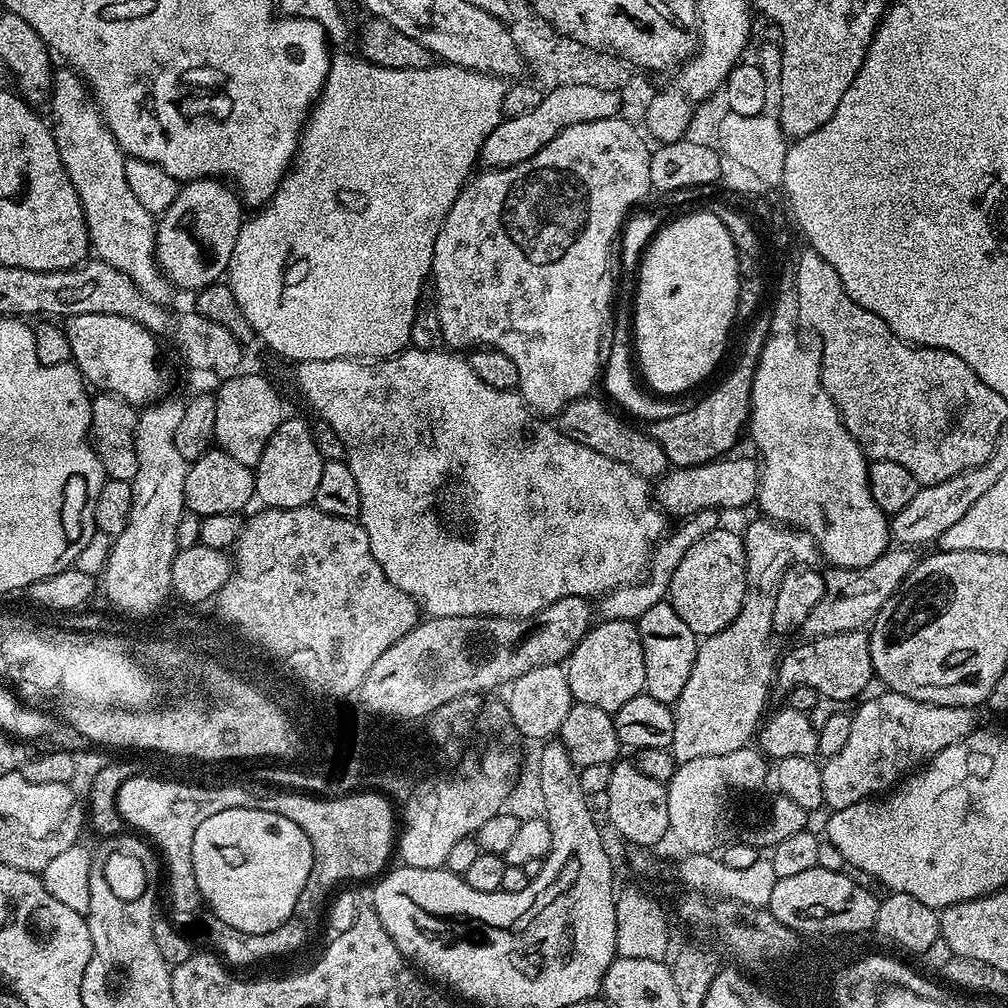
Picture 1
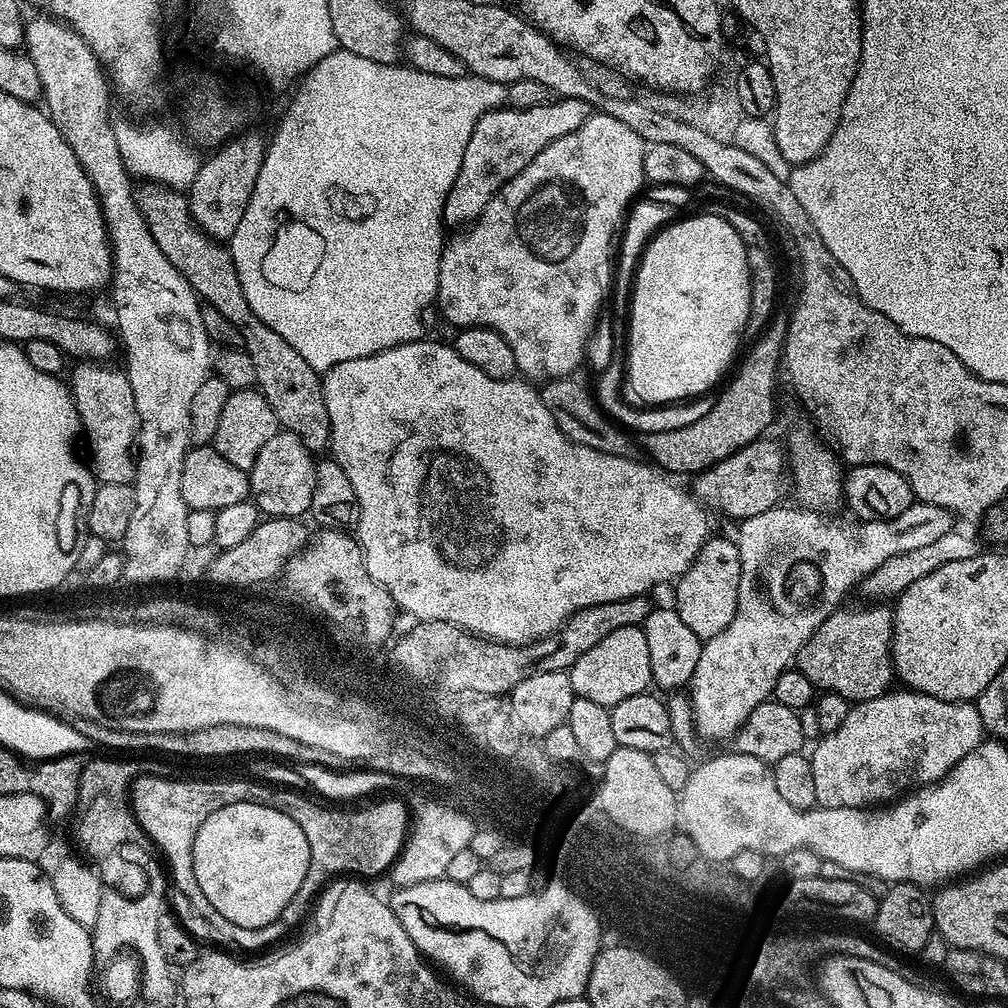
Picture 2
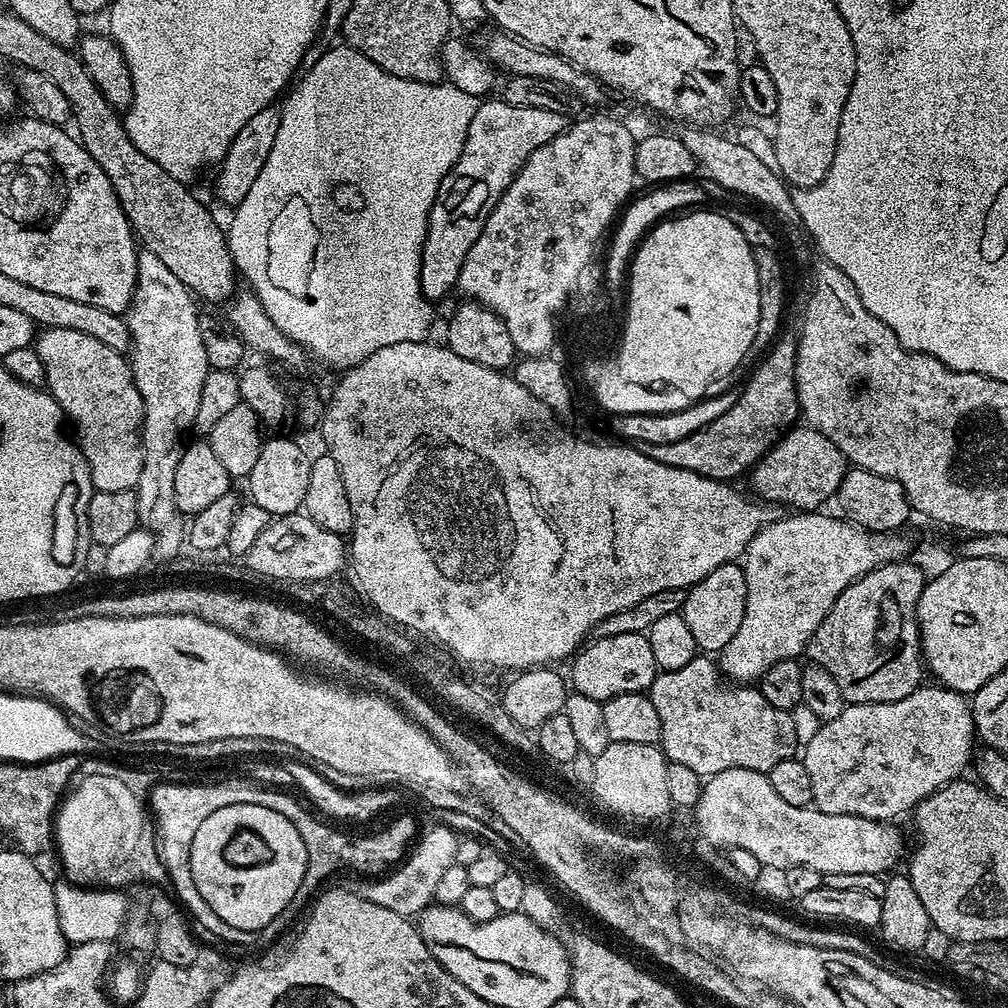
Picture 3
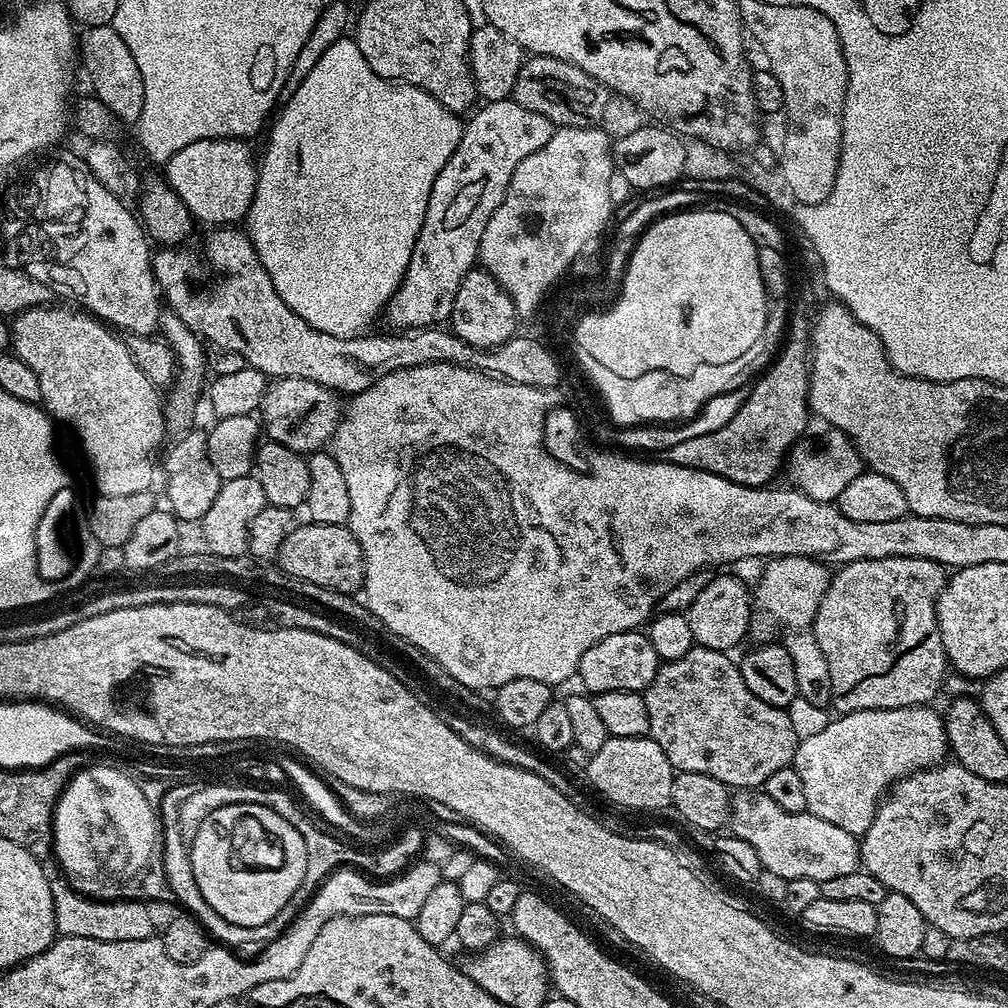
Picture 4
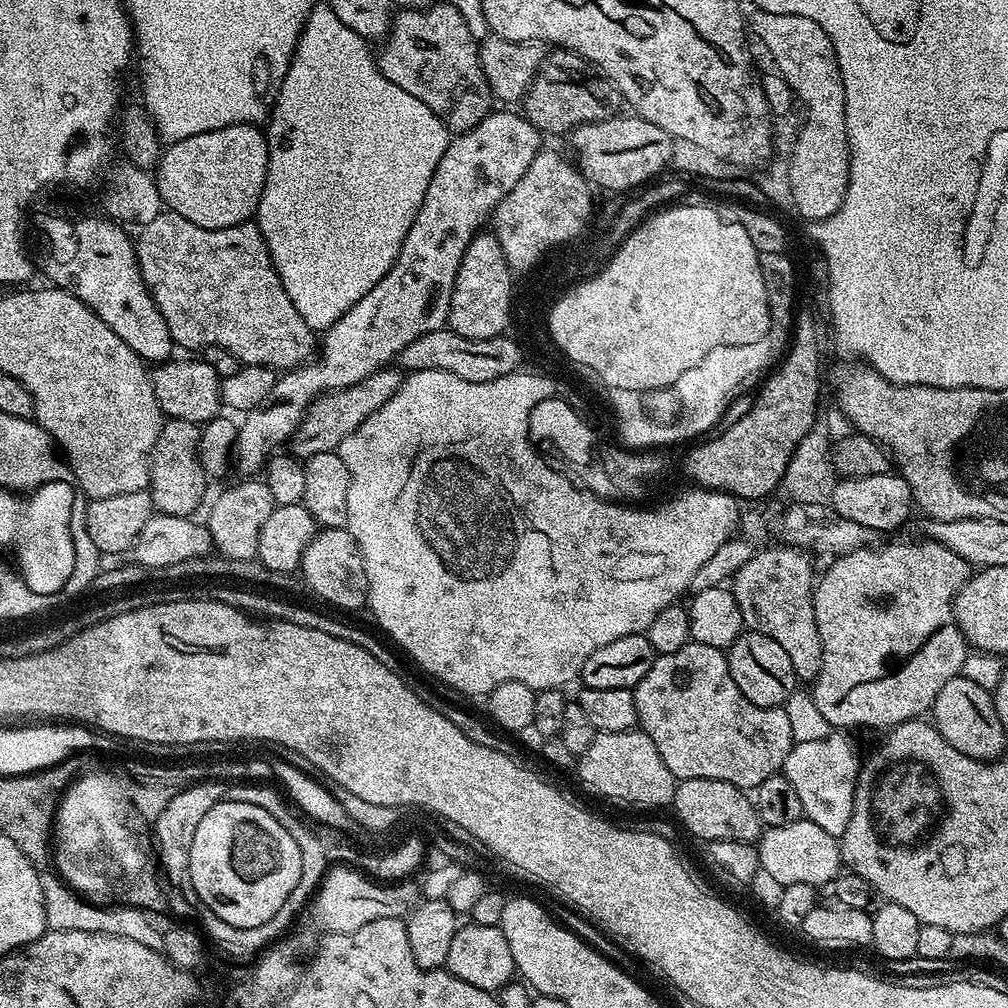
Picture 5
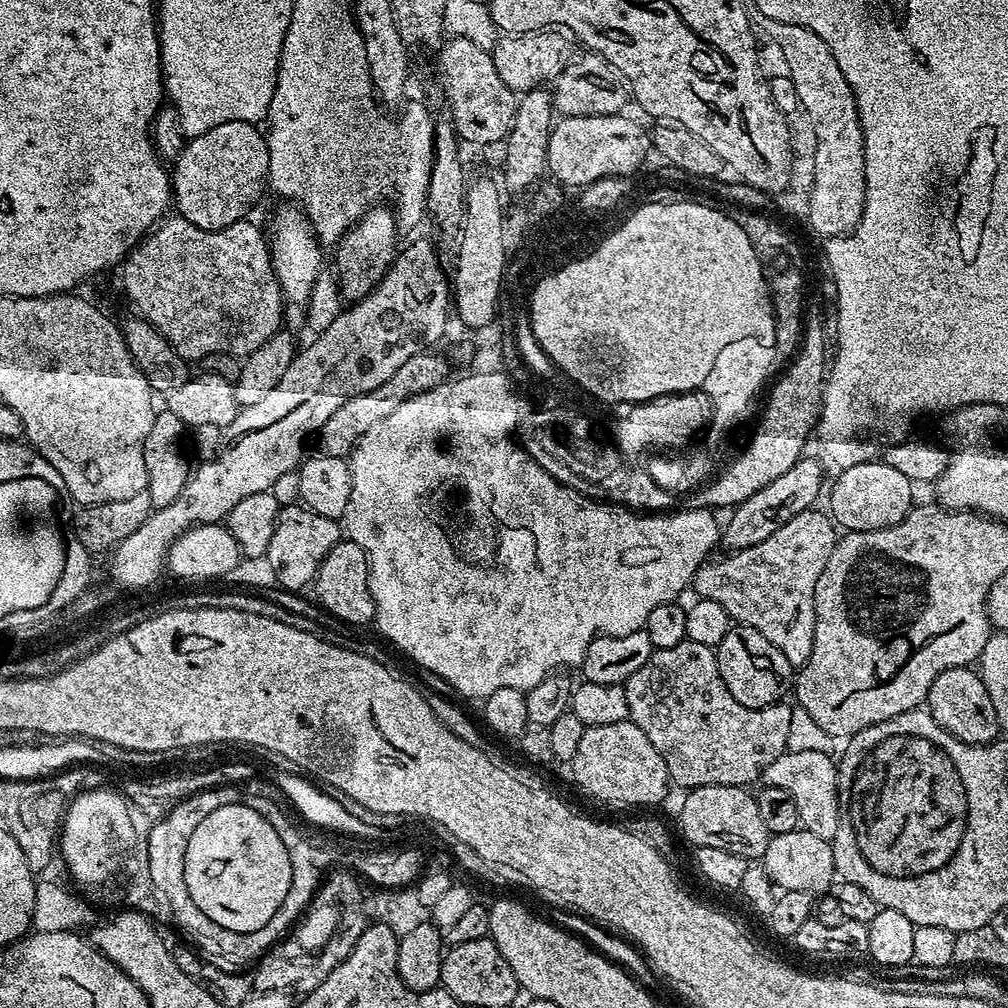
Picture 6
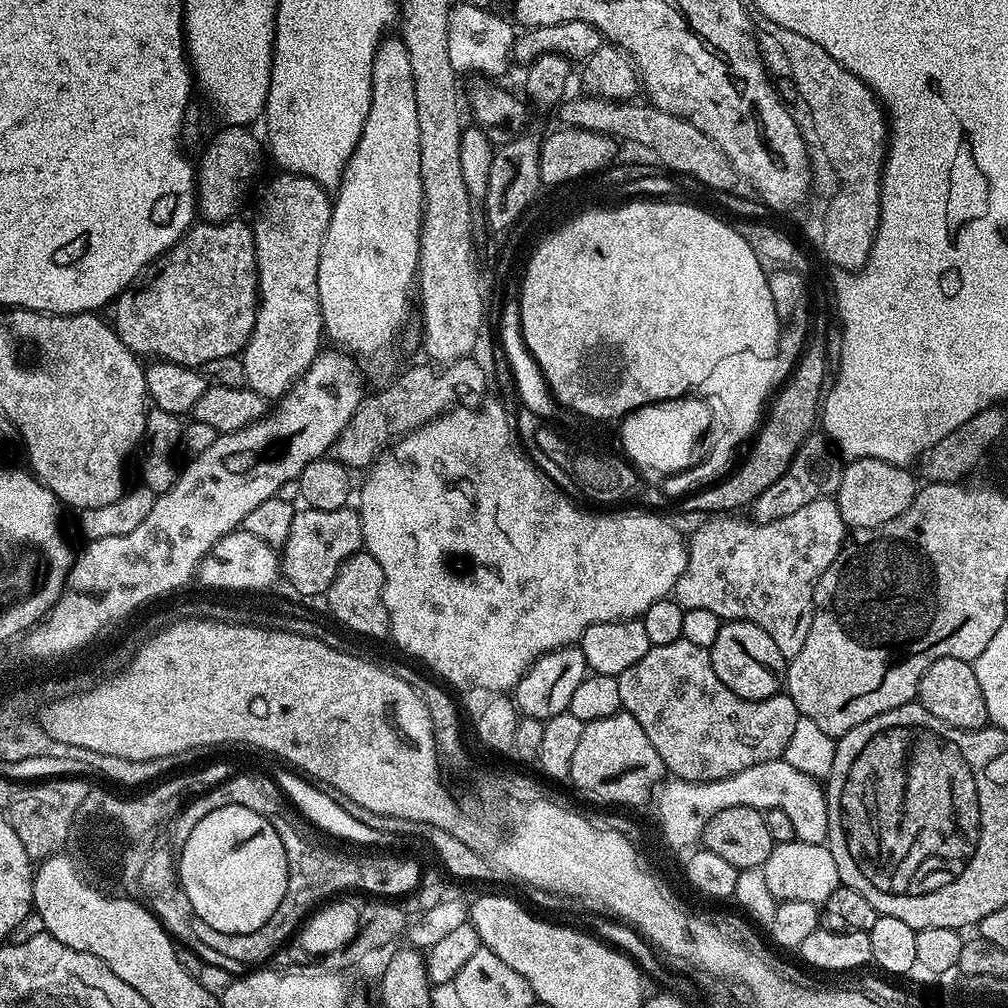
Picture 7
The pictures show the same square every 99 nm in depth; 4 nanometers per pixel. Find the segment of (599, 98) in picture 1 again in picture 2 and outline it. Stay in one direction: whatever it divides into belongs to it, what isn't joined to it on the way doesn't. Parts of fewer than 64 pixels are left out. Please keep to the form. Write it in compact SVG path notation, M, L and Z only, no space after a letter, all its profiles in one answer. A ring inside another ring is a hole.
M552 98L548 103L533 108L504 106L497 111L487 112L478 122L478 126L474 126L470 142L466 142L466 154L462 154L462 166L458 170L458 178L454 178L454 186L450 186L450 194L444 203L445 225L464 226L477 220L480 212L494 199L505 180L514 178L526 166L530 166L530 162L538 158L538 154L542 154L542 150L546 150L550 142L562 138L562 134L570 134L570 130L578 130L578 126L582 126L582 122L586 122L593 112L592 105L578 98Z

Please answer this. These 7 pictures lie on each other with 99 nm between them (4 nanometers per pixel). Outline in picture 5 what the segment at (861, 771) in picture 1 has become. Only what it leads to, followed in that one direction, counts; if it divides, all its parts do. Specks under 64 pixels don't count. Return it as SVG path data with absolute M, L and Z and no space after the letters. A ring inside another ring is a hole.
M833 730L820 741L793 743L790 754L784 763L782 774L794 786L798 799L802 802L805 817L814 826L822 826L826 834L841 837L850 826L850 814L854 810L854 790L860 773L862 752L856 749L851 735Z

